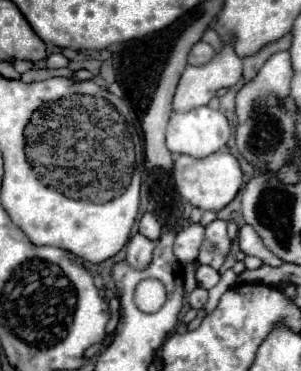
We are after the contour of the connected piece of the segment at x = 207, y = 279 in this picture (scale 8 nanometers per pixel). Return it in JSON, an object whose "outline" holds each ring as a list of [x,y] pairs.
{"outline":[[[199,266],[197,268],[197,282],[199,282],[199,286],[203,286],[207,290],[213,288],[219,282],[219,278],[221,278],[221,274],[211,266]]]}

